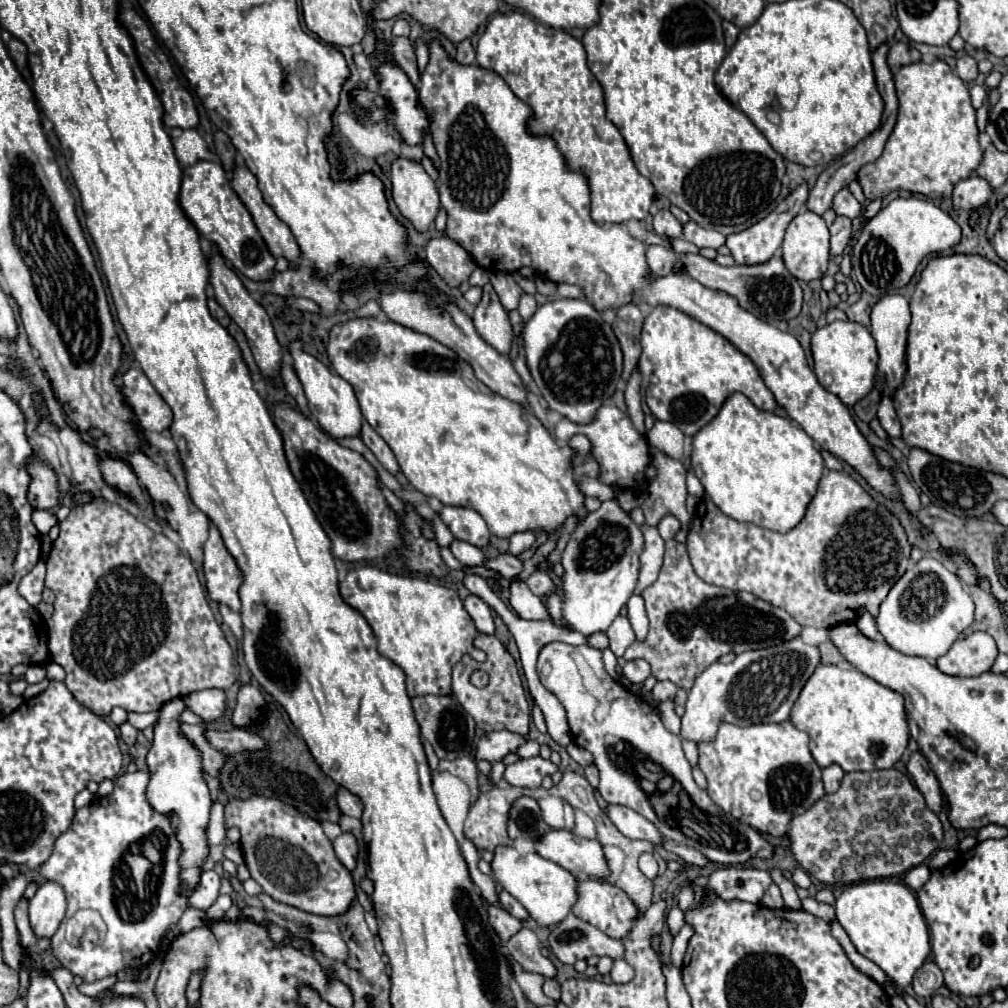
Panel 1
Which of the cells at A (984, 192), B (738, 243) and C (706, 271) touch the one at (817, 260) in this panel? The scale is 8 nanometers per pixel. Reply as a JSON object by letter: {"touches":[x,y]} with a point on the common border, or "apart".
{"A":"apart","B":{"touches":[787,227]},"C":{"touches":[789,270]}}

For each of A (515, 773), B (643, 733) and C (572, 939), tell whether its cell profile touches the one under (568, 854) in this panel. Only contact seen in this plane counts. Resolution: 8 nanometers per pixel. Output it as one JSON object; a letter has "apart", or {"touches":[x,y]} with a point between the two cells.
{"A":"apart","B":"apart","C":"apart"}

